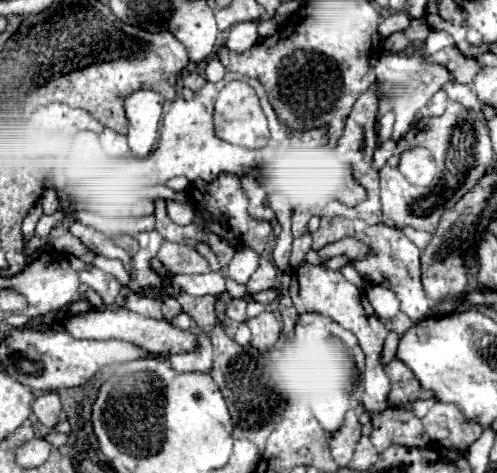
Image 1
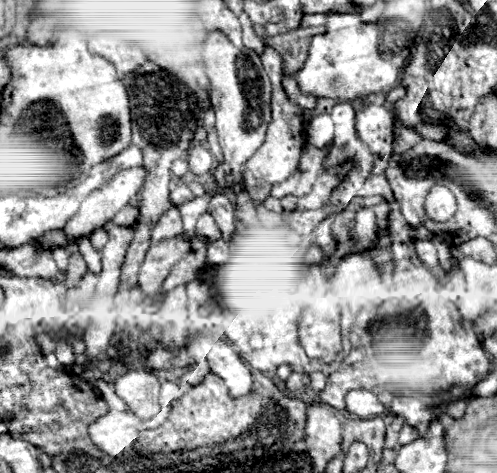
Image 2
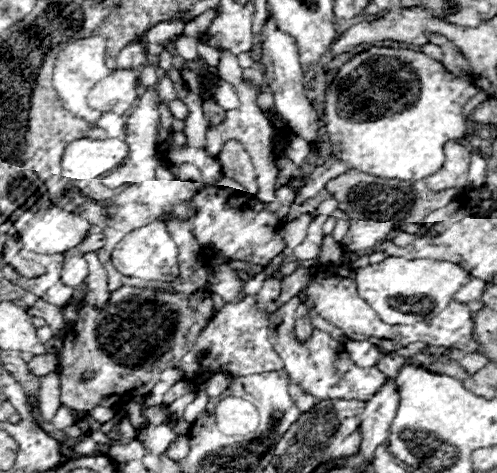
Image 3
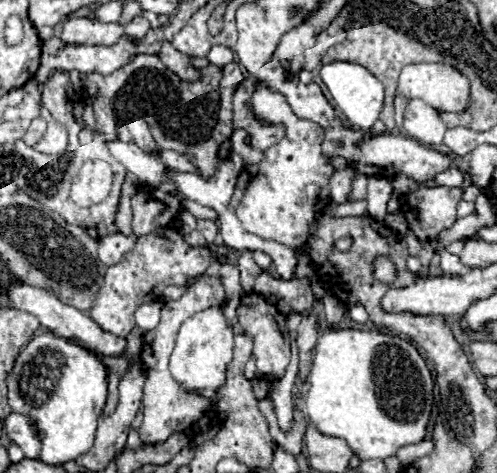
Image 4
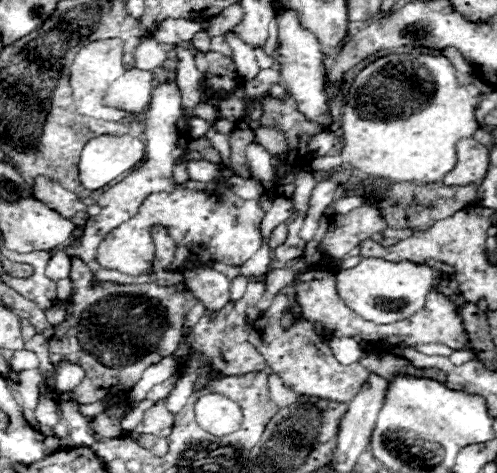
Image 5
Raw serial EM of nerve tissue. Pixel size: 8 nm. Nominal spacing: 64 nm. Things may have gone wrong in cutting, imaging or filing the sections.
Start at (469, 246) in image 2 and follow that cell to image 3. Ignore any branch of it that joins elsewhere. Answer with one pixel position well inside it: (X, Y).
(179, 450)

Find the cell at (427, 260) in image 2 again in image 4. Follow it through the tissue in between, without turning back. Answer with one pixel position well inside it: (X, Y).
(56, 140)

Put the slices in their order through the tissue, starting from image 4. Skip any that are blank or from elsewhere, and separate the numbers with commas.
4, 5, 3, 1, 2

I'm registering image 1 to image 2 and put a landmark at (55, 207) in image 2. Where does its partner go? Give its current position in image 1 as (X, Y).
(115, 355)

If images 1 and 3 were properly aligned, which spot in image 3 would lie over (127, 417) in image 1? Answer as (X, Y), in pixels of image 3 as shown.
(379, 77)

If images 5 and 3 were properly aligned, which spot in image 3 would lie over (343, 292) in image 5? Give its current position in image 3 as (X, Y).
(361, 293)

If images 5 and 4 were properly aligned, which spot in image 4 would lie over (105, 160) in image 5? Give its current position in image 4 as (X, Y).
(353, 91)

